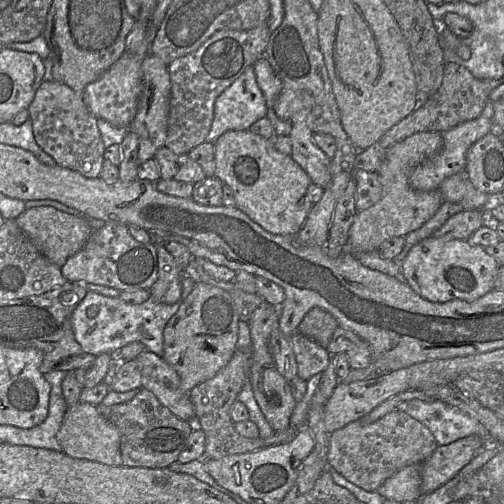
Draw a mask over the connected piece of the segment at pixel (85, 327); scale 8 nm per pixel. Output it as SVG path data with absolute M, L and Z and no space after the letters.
M89 290L73 311L71 324L75 339L82 350L96 357L105 353L116 354L122 347L133 342L143 343L147 351L161 357L163 331L179 306L180 302L163 304L155 302L150 297L141 304L131 305L119 297L108 297Z

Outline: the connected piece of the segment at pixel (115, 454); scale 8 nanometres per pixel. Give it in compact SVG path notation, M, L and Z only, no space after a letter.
M78 402L68 407L57 433L62 452L75 459L86 459L112 466L123 466L120 451L120 434L117 428L99 411L98 406Z

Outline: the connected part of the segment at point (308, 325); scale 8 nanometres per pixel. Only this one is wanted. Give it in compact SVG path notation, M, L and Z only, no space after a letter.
M314 307L305 314L297 332L326 348L338 326L338 321L329 312Z

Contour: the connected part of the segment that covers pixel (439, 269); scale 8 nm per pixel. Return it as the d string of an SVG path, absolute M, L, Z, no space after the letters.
M428 237L415 244L401 263L401 270L411 288L431 302L461 299L474 301L494 289L500 265L485 248L462 239Z

